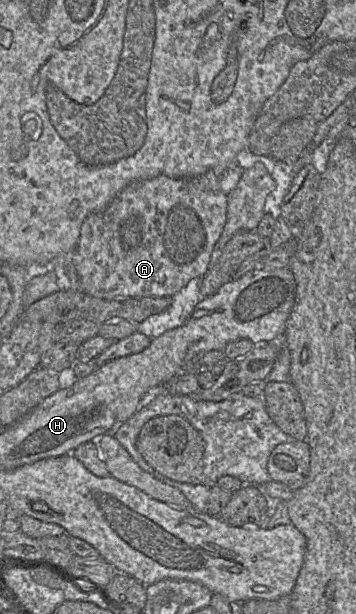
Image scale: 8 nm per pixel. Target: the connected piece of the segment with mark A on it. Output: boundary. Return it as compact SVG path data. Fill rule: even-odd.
M208 171L190 178L160 175L124 188L101 212L85 218L73 251L73 265L80 290L111 300L117 297L172 297L190 280L207 271L211 254L227 219L227 194L221 189L219 173Z

